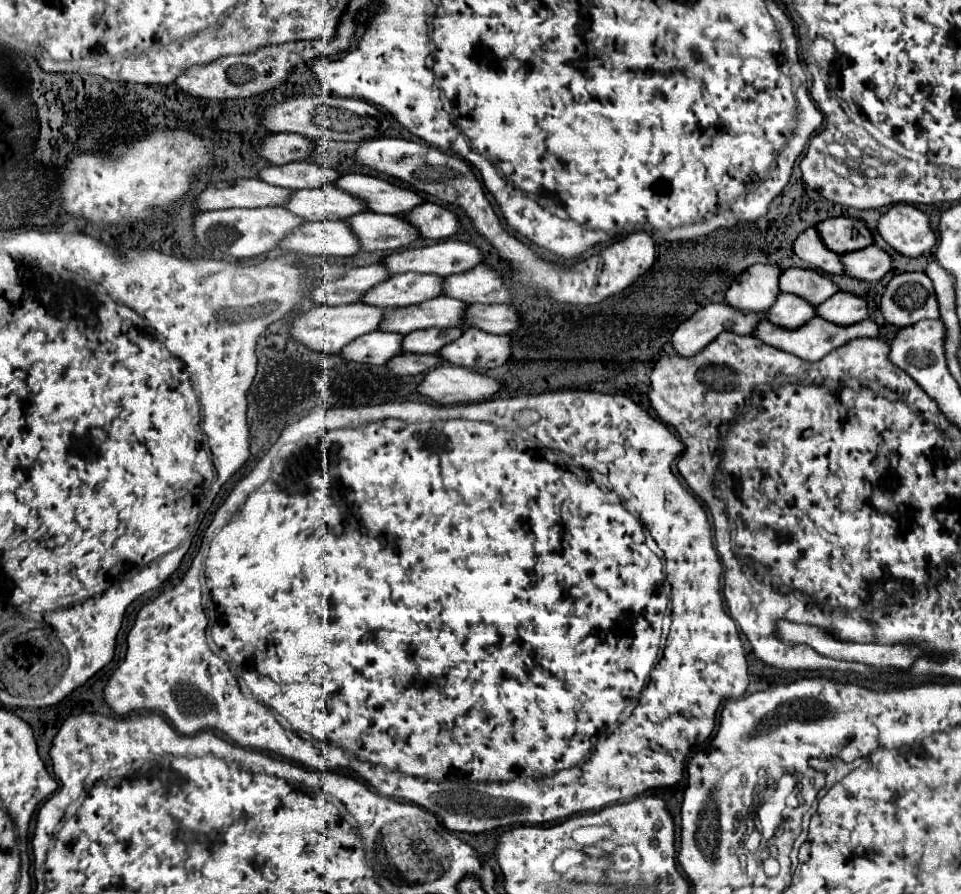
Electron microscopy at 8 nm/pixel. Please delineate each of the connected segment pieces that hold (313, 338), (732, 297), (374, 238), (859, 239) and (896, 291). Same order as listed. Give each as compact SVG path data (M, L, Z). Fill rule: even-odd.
M347 304L347 306L313 306L307 312L301 312L291 328L289 334L303 344L305 348L323 352L323 354L335 354L339 348L347 346L351 340L377 330L379 320L383 320L385 310L383 308L367 308L365 304Z
M755 264L747 268L727 290L725 304L739 312L763 312L779 294L779 268Z
M359 212L343 218L341 222L345 222L351 234L359 240L359 248L367 252L403 250L419 238L417 232L411 228L411 224L407 224L397 216Z
M827 218L819 222L815 228L825 248L829 248L835 254L861 250L873 242L871 232L865 228L861 220L855 218Z
M923 272L895 274L881 294L881 312L887 324L913 326L925 318L937 318L939 306L933 284Z

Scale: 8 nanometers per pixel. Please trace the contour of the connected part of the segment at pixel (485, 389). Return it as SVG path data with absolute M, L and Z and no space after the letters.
M449 364L429 370L417 386L419 394L441 406L479 402L483 398L491 398L497 390L499 384L493 378L471 372L469 368L455 368Z

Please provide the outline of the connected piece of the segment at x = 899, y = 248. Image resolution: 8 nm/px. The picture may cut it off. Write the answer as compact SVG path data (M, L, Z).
M909 204L891 206L877 222L879 236L899 254L917 258L935 246L929 216Z

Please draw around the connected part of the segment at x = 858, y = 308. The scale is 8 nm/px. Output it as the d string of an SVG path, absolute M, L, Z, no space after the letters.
M837 292L823 304L815 306L815 316L839 326L851 326L867 318L867 304L855 294Z

